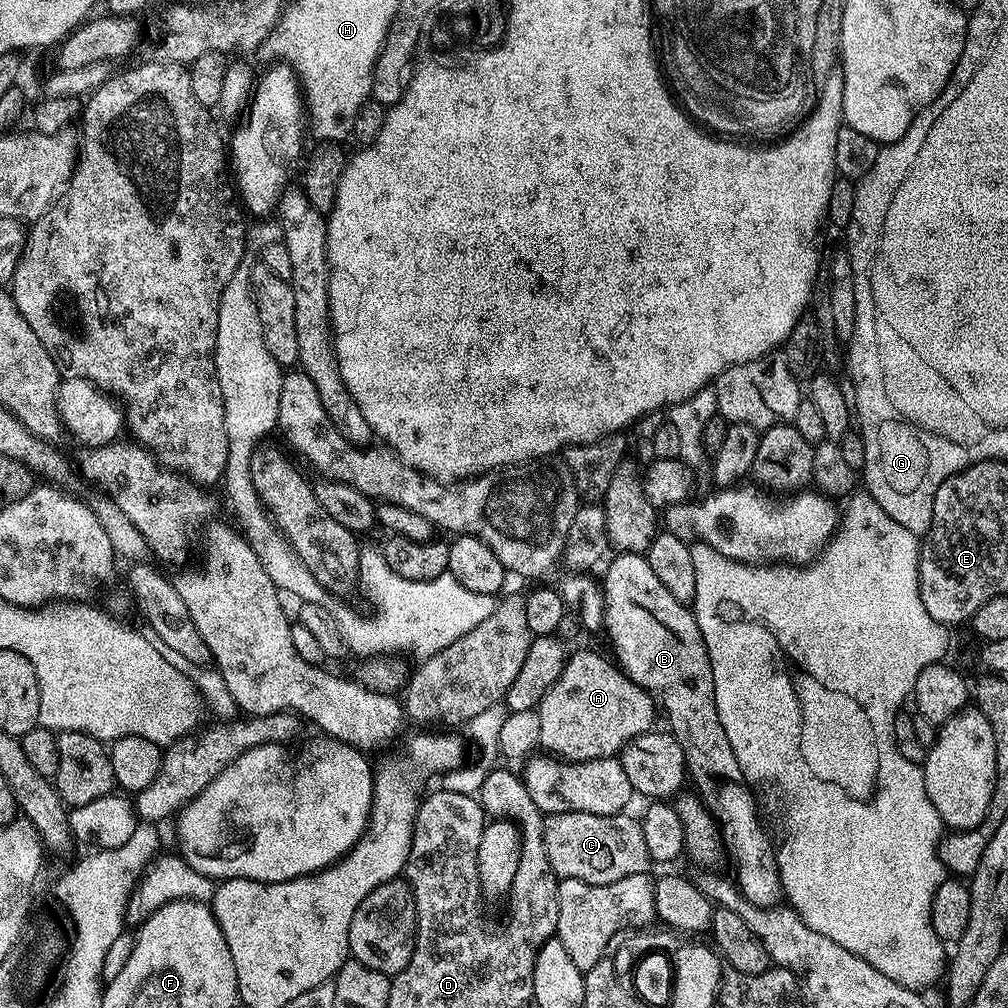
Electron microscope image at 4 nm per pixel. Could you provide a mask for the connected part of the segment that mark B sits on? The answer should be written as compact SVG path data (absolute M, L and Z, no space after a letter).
M622 552L613 555L604 576L603 631L608 631L612 643L611 655L620 671L642 686L654 697L668 715L667 731L682 746L684 766L689 781L696 783L695 791L705 807L715 817L723 847L736 859L735 887L759 908L772 909L785 899L784 887L776 861L777 849L760 825L752 792L745 783L738 758L726 739L726 730L718 722L718 710L714 702L714 674L691 607L678 602L662 586L662 582L650 570L647 555L638 552Z

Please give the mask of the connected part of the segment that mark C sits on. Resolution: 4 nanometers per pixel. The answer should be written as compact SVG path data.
M553 812L545 815L542 831L542 849L547 867L560 880L609 884L618 882L618 878L630 878L630 874L648 872L653 867L639 823L631 820L628 814L599 816L581 812Z

